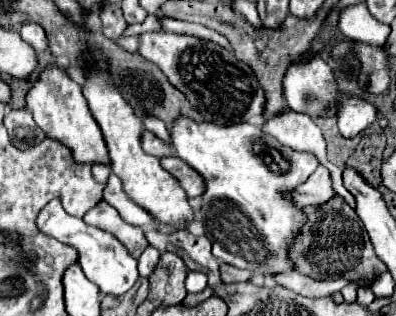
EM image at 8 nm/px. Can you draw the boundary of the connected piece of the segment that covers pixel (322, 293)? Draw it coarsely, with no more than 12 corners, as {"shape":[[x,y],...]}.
{"shape":[[297,271],[273,275],[277,285],[307,297],[329,297],[345,279],[315,281]]}

